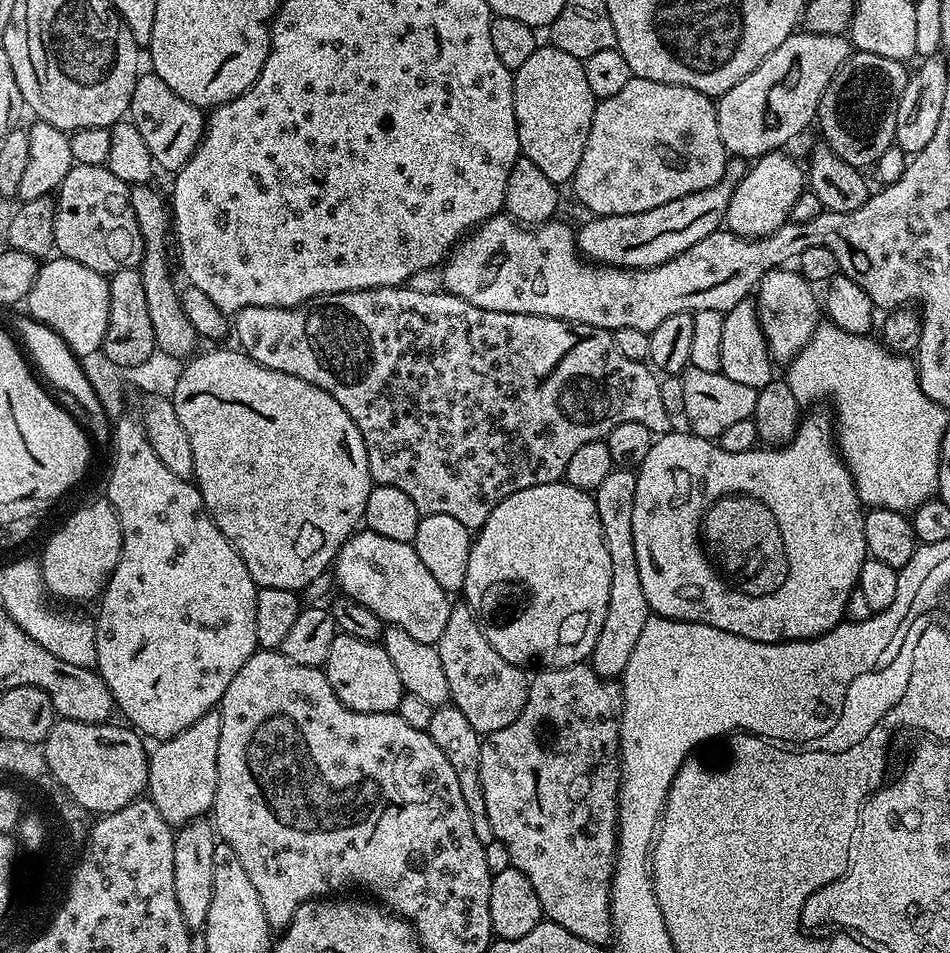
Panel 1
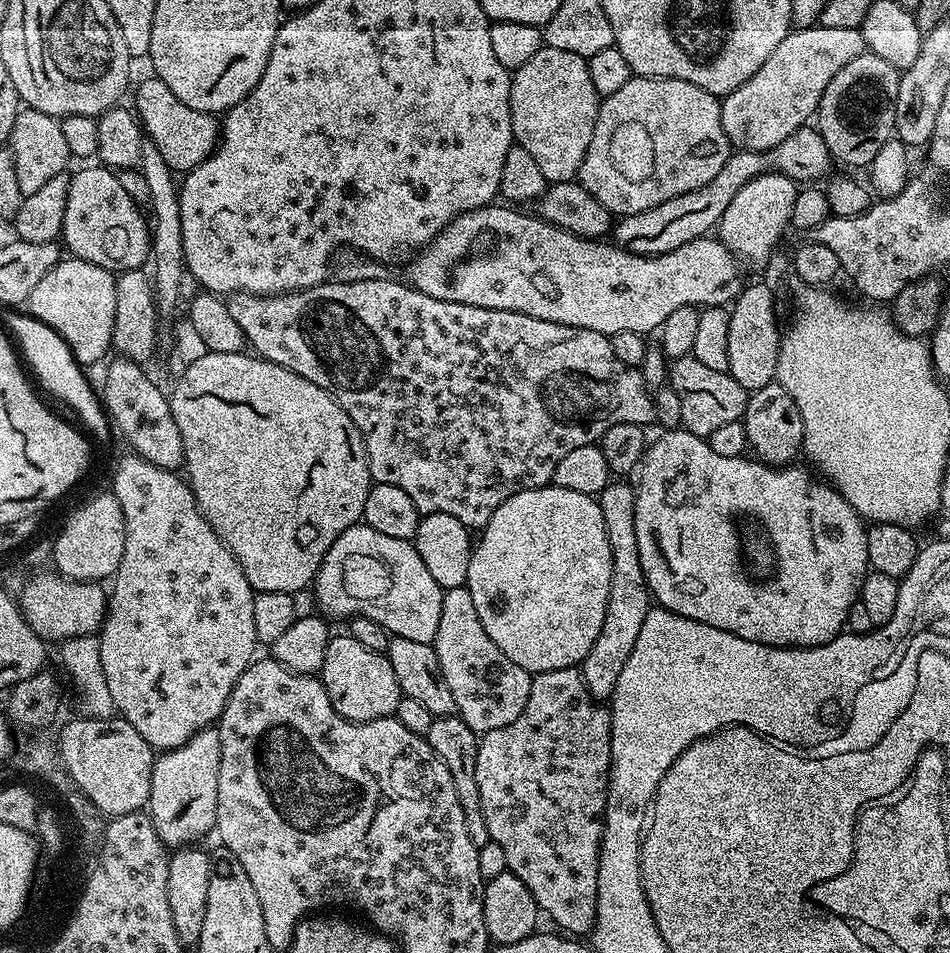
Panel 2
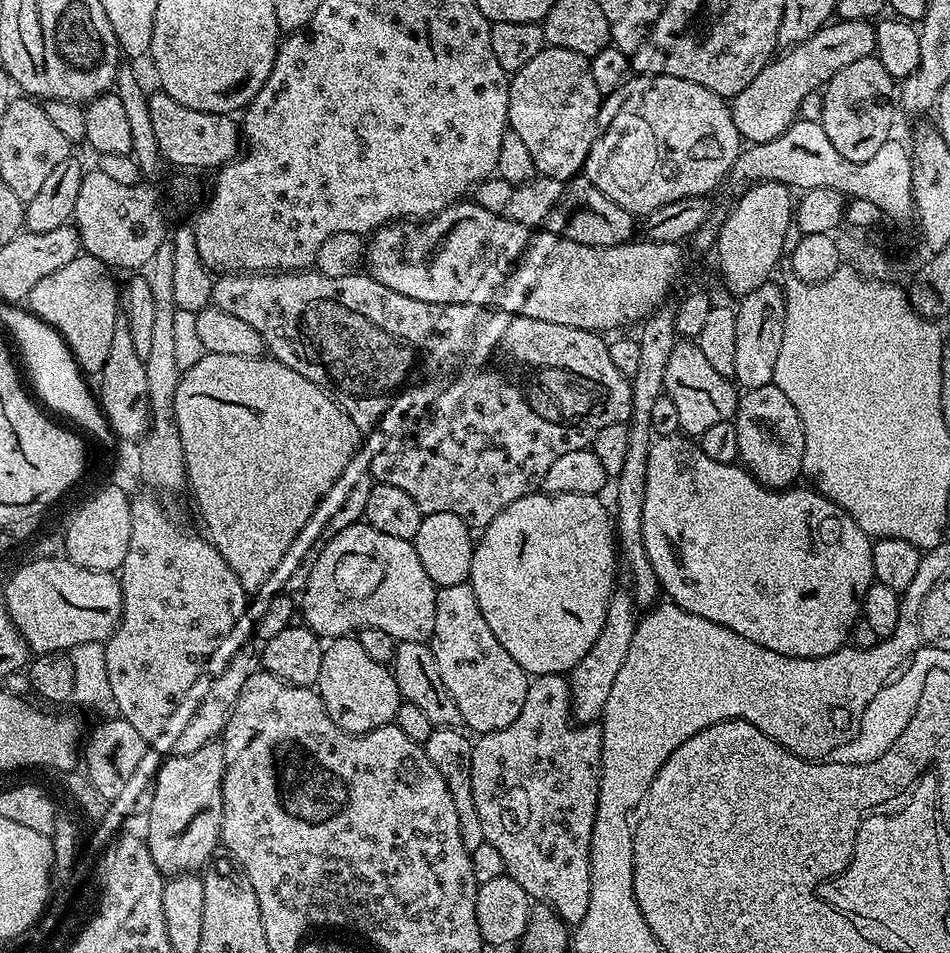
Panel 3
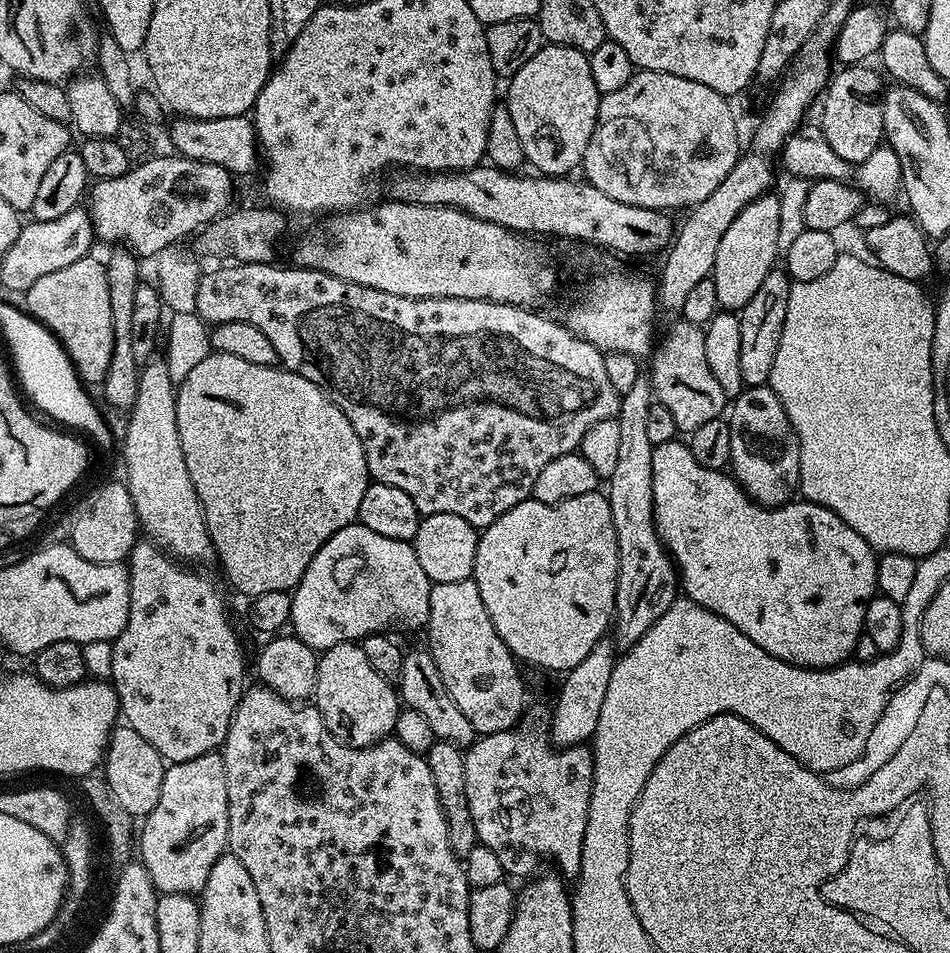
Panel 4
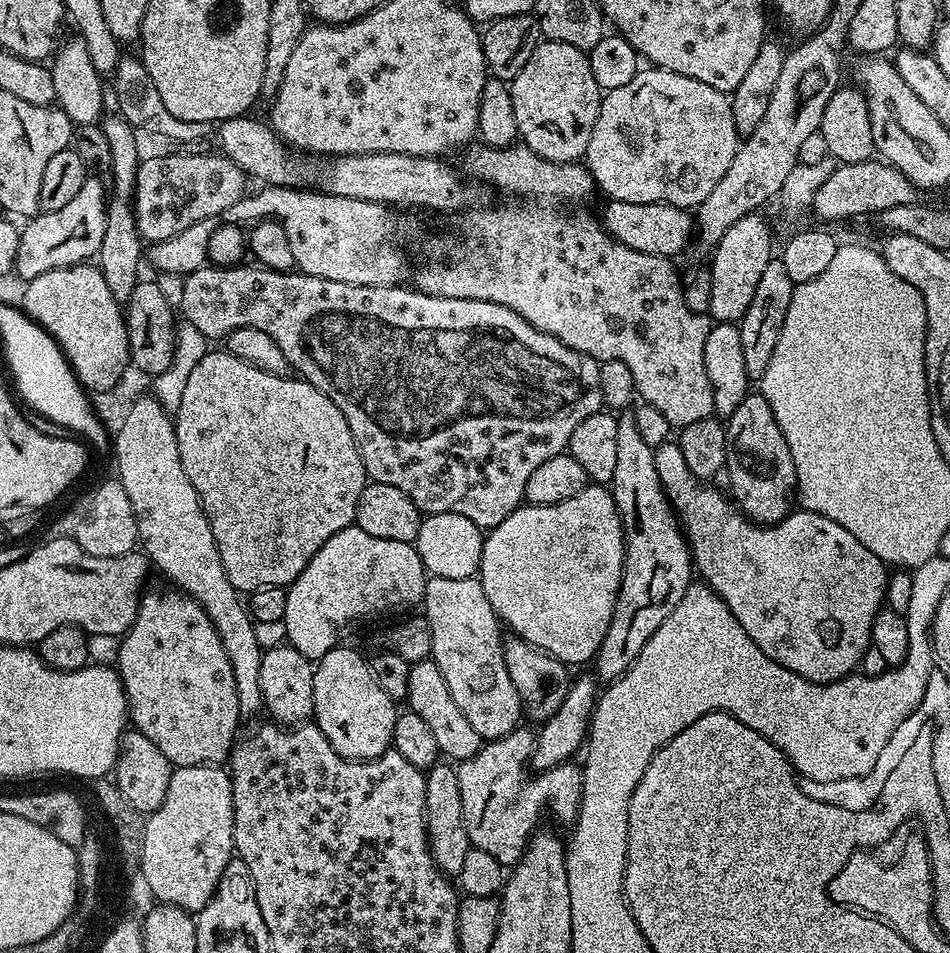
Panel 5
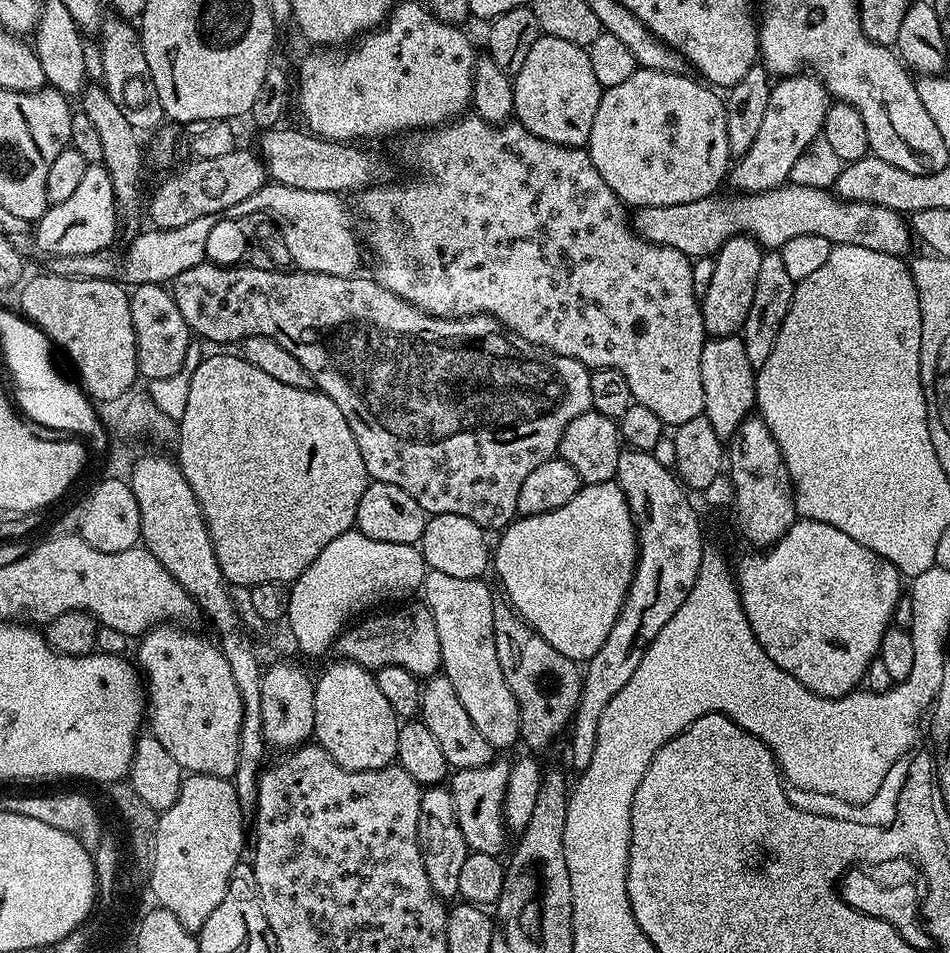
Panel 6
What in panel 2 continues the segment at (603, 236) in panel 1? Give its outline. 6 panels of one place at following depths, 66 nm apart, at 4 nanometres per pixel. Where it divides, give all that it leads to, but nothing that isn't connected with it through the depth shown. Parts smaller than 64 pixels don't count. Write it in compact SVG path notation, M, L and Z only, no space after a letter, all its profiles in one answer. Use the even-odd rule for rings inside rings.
M812 126L794 130L790 138L782 138L778 146L765 152L733 151L726 158L722 170L718 170L718 174L714 174L706 186L698 186L698 190L690 190L690 194L678 194L678 198L670 198L650 210L617 219L614 224L615 243L639 256L657 256L678 250L678 246L686 246L686 242L694 242L699 236L709 235L719 225L722 214L726 214L726 206L730 206L734 194L738 194L746 182L767 172L781 172L786 178L797 182L816 182L819 176L827 177L833 171L832 167L834 161L830 150L819 131Z

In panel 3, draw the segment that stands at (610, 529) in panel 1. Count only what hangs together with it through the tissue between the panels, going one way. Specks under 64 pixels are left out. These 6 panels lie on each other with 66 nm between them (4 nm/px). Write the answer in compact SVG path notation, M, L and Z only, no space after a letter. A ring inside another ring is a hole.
M613 591L612 597L608 599L606 610L606 622L602 622L602 631L598 638L594 638L594 646L586 650L586 658L578 662L578 666L572 669L568 685L572 691L572 714L578 724L591 724L599 721L606 710L606 698L610 698L610 686L614 686L614 678L618 678L618 670L622 670L622 662L626 662L626 650L630 650L630 642L634 638L634 630L638 623L638 605L632 599L631 591Z

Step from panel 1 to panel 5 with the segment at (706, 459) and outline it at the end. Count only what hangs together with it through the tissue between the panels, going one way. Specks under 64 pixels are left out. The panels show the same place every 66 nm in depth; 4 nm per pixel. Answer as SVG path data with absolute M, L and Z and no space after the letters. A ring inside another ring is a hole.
M675 443L660 444L654 449L654 466L658 466L658 478L662 482L668 501L672 503L673 512L680 521L684 539L688 541L688 548L692 551L692 563L699 579L709 588L714 589L722 602L726 602L726 606L732 611L734 618L738 618L738 626L742 626L742 630L746 630L746 634L754 642L754 646L758 646L758 650L762 650L762 654L766 654L771 660L778 662L778 666L786 666L786 670L815 684L832 684L844 676L853 675L860 667L860 659L866 654L866 650L872 643L874 618L886 604L885 596L890 572L884 561L879 560L870 550L866 550L866 546L862 546L862 542L858 542L858 538L854 538L854 534L850 534L850 530L838 526L838 522L834 522L822 514L793 510L784 519L771 526L749 520L725 493L724 497L718 489L708 488L712 486L699 480L692 473L686 466L686 458L682 458L682 450Z

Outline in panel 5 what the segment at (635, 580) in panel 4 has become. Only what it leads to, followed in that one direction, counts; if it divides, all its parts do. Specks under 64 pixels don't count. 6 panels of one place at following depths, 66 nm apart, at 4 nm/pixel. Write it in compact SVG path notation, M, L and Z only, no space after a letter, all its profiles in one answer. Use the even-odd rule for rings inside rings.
M632 410L621 411L618 416L618 454L610 491L616 503L616 512L620 515L620 525L624 527L624 569L606 638L602 638L602 646L594 657L597 672L595 675L601 681L604 679L604 682L618 680L626 674L626 670L630 670L634 658L642 654L642 646L646 646L654 630L658 630L658 626L662 626L662 622L670 618L674 606L682 602L686 590L694 583L692 551L688 548L680 521L673 512L672 503L668 501L662 482L658 478L658 466L654 466L654 450L646 446L646 441L642 439L635 411Z

